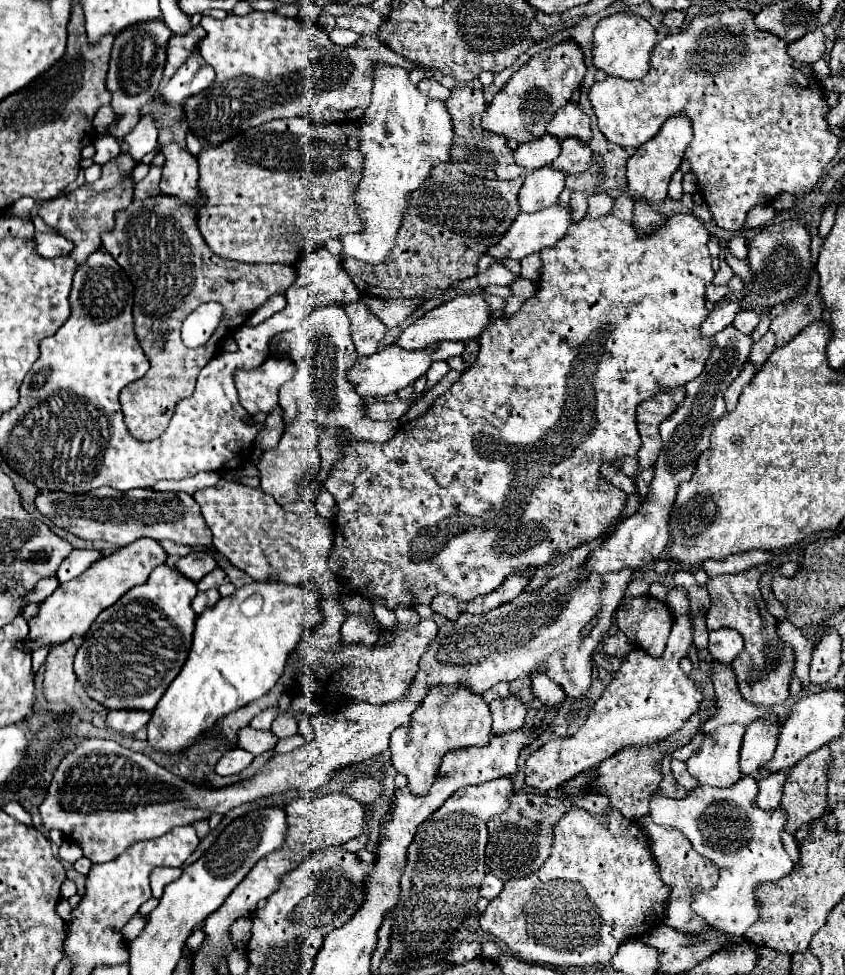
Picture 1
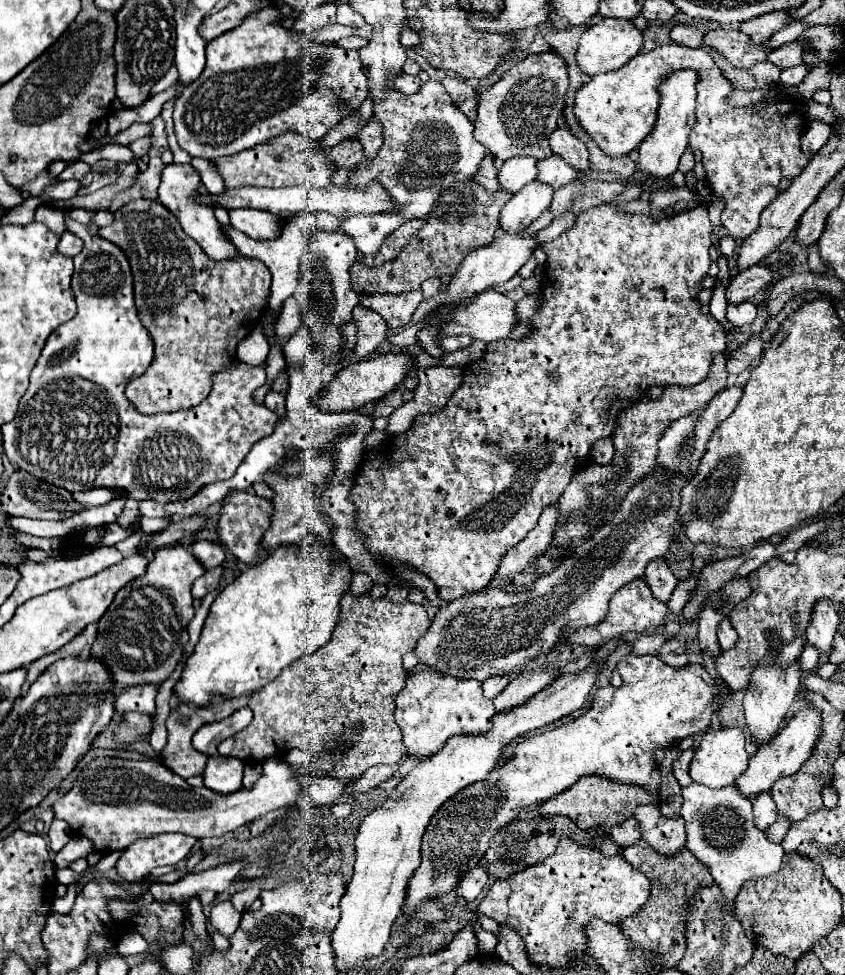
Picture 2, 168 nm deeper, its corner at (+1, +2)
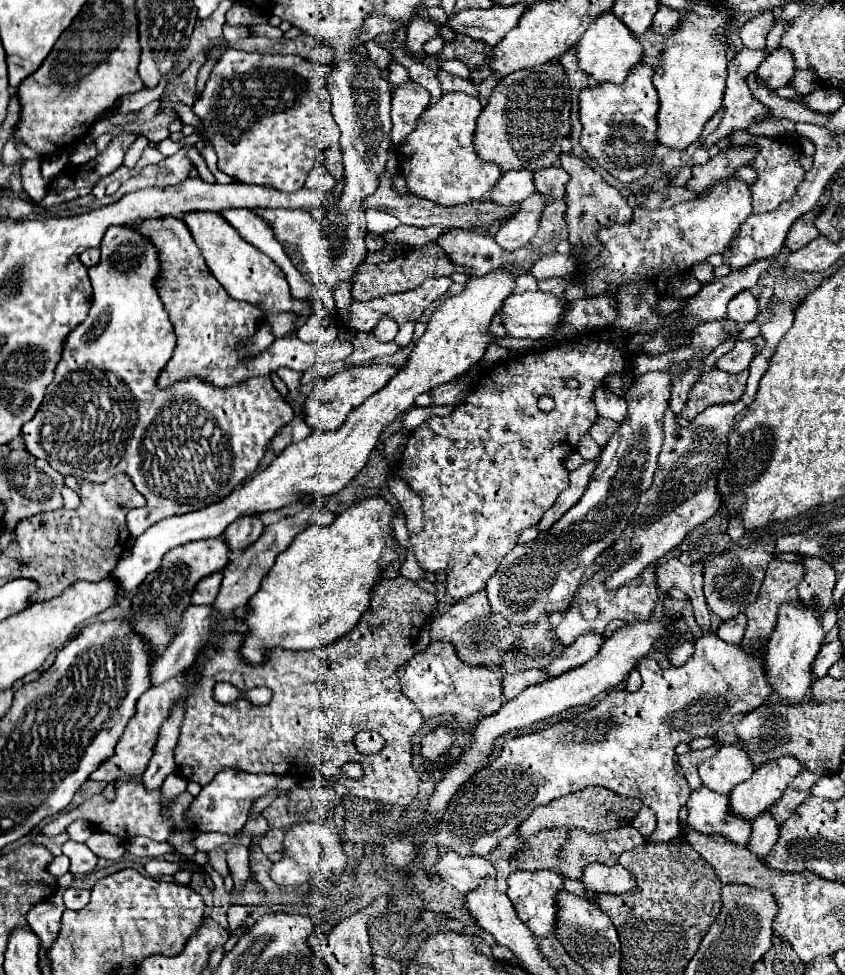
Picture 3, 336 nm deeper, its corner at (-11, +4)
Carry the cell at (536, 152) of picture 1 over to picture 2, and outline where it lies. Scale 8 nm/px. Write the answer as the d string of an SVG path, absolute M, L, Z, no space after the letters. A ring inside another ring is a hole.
M512 157L510 161L506 161L498 175L500 175L500 189L506 189L510 193L520 191L526 183L534 181L538 175L538 167L536 167L538 159L528 159L528 157Z

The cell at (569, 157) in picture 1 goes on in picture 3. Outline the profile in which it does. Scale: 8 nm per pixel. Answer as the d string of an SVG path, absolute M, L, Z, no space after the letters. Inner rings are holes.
M560 167L542 169L540 173L534 173L534 187L536 187L536 191L540 195L548 197L550 201L566 197L566 183L568 183L568 175Z

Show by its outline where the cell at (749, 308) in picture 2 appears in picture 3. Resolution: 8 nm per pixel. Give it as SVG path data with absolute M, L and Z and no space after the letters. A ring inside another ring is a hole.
M744 291L744 293L736 293L730 299L726 319L736 321L736 323L748 323L748 321L752 321L756 317L756 313L758 313L756 297L750 291Z

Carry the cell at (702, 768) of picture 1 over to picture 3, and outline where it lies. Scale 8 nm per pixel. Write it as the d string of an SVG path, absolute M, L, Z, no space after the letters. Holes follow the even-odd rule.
M734 743L722 745L714 757L706 759L698 767L698 773L704 787L728 795L738 783L748 781L752 777L754 765L744 753L744 749L740 749L740 745Z

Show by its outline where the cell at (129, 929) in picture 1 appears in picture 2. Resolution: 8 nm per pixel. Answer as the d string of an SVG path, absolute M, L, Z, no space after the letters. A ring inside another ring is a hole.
M126 931L118 939L116 947L118 947L120 955L134 955L134 953L144 953L148 949L148 943L138 931Z

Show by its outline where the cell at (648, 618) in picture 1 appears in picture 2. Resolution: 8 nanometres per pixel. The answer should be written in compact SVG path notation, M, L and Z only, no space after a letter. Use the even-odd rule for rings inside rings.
M634 579L632 583L624 585L610 601L610 611L608 611L608 619L604 619L604 623L600 623L600 627L586 627L584 631L576 631L572 633L572 643L578 643L578 645L598 645L598 643L604 643L606 639L612 639L612 637L620 637L628 631L632 633L642 633L646 629L656 629L660 625L664 625L664 619L668 615L668 607L666 603L658 601L644 579Z

